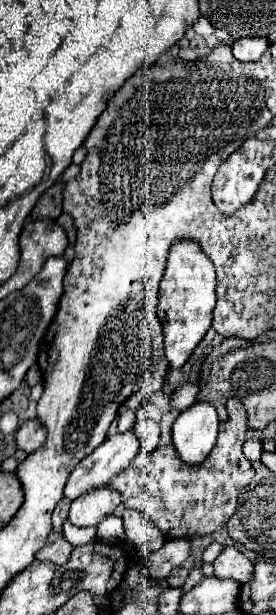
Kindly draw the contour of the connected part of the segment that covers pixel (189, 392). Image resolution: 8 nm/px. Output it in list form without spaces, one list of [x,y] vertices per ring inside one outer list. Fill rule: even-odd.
[[[184,382],[174,392],[172,406],[178,410],[186,410],[196,402],[196,394],[198,394],[198,382]]]

